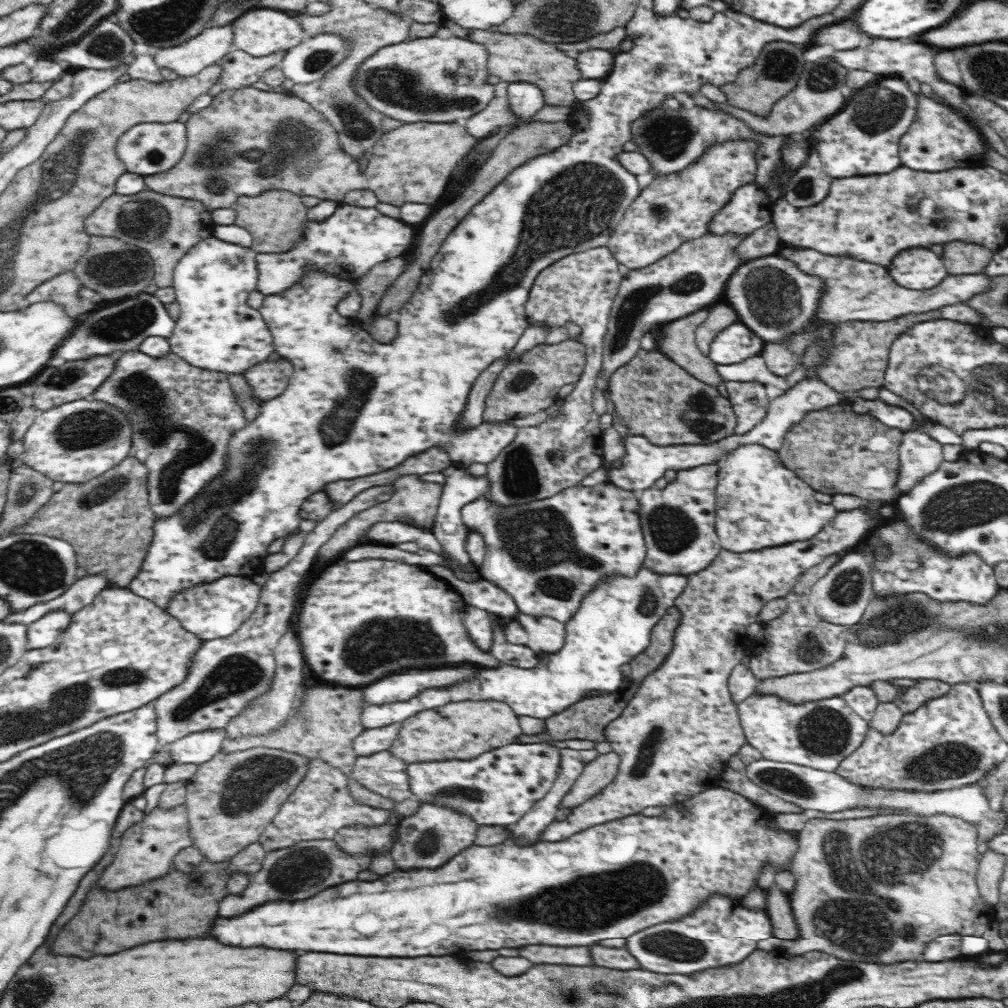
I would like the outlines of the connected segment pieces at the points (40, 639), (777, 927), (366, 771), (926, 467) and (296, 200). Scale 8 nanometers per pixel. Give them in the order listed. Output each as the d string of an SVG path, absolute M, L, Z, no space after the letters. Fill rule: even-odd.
M56 610L27 625L27 649L46 648L55 644L71 623L66 611Z
M774 884L765 896L767 905L764 910L770 918L773 936L782 940L796 940L799 930L790 906L789 894Z
M390 751L357 757L351 776L368 790L394 803L412 796L408 784L407 764L394 757Z
M907 431L899 446L896 487L900 494L913 489L926 475L940 468L942 444L924 432Z
M268 190L254 198L238 198L232 209L237 214L235 224L244 227L252 235L251 249L257 253L282 253L292 249L304 236L309 222L308 208L302 203L301 197L284 190Z

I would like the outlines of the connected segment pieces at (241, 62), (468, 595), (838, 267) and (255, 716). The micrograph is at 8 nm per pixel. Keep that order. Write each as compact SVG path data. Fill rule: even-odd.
M240 49L230 51L216 62L222 66L222 73L220 79L210 87L207 95L214 98L226 90L252 87L261 81L266 70L277 67L284 54L284 51L278 51L268 56L255 57Z
M442 565L432 566L432 570L436 570L436 574L440 574L440 579L444 582L452 584L453 590L460 593L471 606L482 608L504 622L514 620L518 616L519 611L512 595L492 582L482 579L477 584L468 583L456 577L448 568L442 568Z
M784 246L778 253L795 262L803 272L819 276L825 280L825 291L821 294L817 318L819 322L848 321L886 322L900 318L906 314L920 314L938 310L942 306L967 302L964 298L972 298L972 294L985 293L991 289L991 277L982 274L964 274L964 276L946 276L936 288L930 290L908 290L898 286L888 270L878 263L860 261L848 255L827 255L814 249L800 249Z
M292 622L284 636L278 641L273 650L273 656L277 667L272 690L269 690L268 694L260 695L255 701L248 702L247 709L226 725L225 733L228 738L236 739L246 735L271 735L291 718L295 701L302 690L302 668L306 668L304 653L299 644L299 637L296 637L293 632Z

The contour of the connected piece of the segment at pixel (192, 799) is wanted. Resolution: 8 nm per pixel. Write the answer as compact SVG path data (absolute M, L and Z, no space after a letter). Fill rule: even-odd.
M256 747L248 750L241 750L236 753L220 752L215 754L208 762L203 762L198 765L198 770L194 772L194 776L186 784L185 804L188 811L188 835L192 839L192 846L197 848L203 855L203 858L210 859L212 862L224 862L236 856L241 850L244 850L248 845L258 843L261 834L265 827L272 823L272 818L280 810L286 798L294 792L296 786L300 784L300 780L306 776L308 770L308 757L296 753L286 752L285 750L267 749L264 747Z

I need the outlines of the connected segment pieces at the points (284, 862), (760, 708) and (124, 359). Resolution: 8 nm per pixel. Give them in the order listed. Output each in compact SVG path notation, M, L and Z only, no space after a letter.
M330 839L304 841L293 847L270 851L266 853L261 869L250 878L248 886L240 894L226 895L221 899L220 914L240 914L240 910L260 906L260 902L312 898L331 886L355 881L360 872L369 868L371 859L368 855L347 854Z
M746 698L737 704L740 724L749 745L762 753L766 760L808 766L816 770L834 772L864 742L869 731L869 721L856 714L848 703L840 698L822 698L824 702L803 702L804 706L784 706L784 702L772 702L772 698Z
M138 350L128 351L121 353L120 360L115 363L115 370L112 370L109 378L104 380L103 384L98 386L98 389L94 390L90 395L90 400L96 400L100 402L107 402L108 405L120 409L122 413L127 415L127 418L131 420L132 428L132 443L131 443L131 454L139 459L141 463L147 466L148 469L148 480L147 480L147 491L148 500L151 504L151 510L157 518L168 517L175 514L177 510L180 510L188 500L192 500L198 492L202 492L202 488L214 480L224 468L226 468L226 444L228 444L228 438L230 434L235 433L236 430L240 430L244 424L246 424L246 418L244 417L244 411L238 404L238 401L234 399L232 388L228 383L226 373L220 373L216 370L200 369L197 366L188 364L184 359L181 359L178 355L170 352L163 357L152 357L152 355L144 354Z

